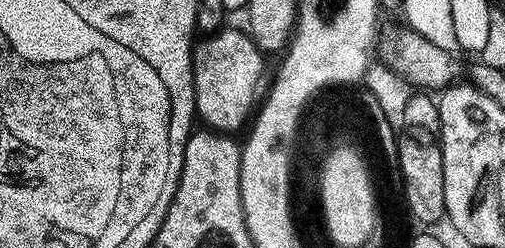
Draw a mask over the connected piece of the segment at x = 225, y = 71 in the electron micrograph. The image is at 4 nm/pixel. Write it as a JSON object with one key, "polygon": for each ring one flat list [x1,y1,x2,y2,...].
{"polygon":[[229,29,217,34,203,51,203,61,199,63,199,70,195,84,197,86,197,108,201,119,205,119,208,128,214,132,235,135,246,124,250,124,258,105,268,96,271,87,270,78,267,79,266,56,254,43,252,36]]}

